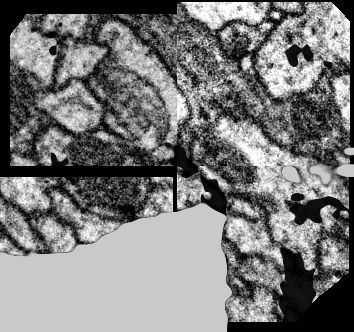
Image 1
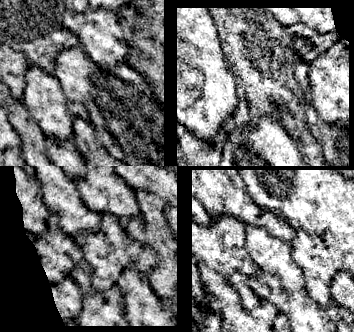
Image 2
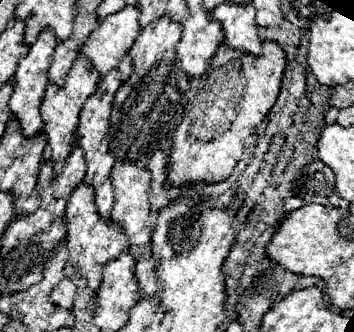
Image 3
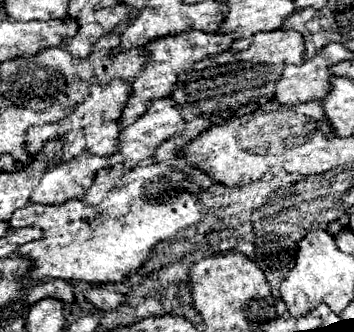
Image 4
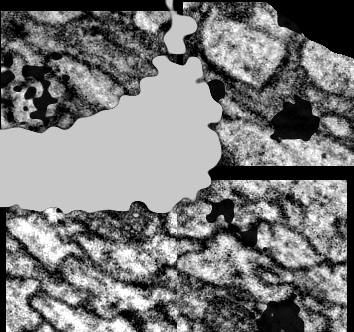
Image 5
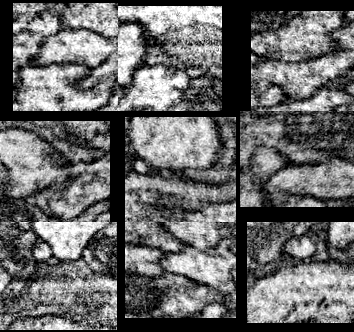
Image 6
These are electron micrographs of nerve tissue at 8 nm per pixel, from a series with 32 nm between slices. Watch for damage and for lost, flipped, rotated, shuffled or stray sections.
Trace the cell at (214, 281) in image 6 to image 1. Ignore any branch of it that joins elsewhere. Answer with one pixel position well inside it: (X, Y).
(27, 192)

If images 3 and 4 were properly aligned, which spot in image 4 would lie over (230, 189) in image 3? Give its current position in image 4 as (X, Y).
(227, 197)

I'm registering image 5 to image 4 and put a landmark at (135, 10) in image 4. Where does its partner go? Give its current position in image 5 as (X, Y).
(128, 316)

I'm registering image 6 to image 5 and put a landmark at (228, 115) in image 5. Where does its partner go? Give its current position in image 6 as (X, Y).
(190, 206)

